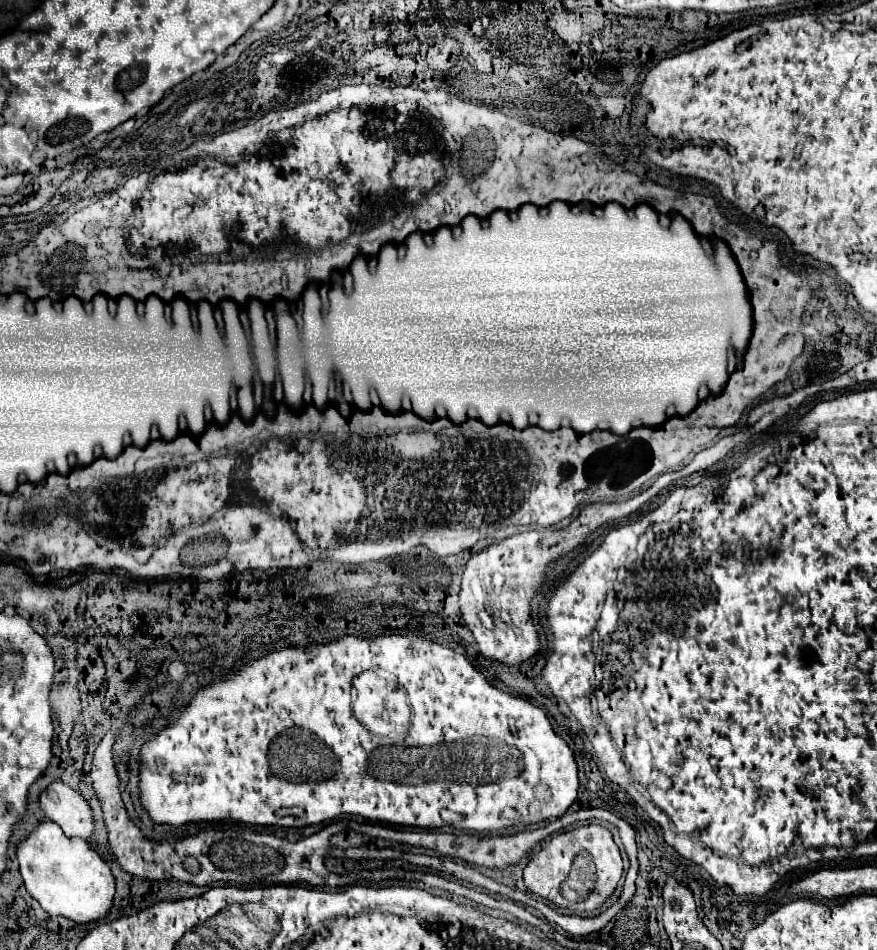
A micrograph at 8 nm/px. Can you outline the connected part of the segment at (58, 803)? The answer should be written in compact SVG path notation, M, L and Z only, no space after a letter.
M56 781L42 791L40 807L48 819L60 825L68 839L92 839L94 817L88 801L62 781Z

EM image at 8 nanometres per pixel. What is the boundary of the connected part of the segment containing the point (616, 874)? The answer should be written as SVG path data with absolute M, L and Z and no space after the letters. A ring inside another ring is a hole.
M586 825L586 827L578 827L578 829L572 829L572 831L566 831L566 833L560 833L560 835L552 837L552 841L546 843L542 847L542 851L536 853L534 859L524 869L524 885L526 885L528 893L538 895L538 897L550 901L558 909L568 909L570 913L598 909L614 893L620 877L622 877L622 857L620 849L614 843L612 833L604 825ZM580 851L586 851L586 853L592 855L594 863L596 863L596 871L598 871L598 881L596 881L594 891L584 901L568 903L568 901L564 901L564 897L560 893L560 885L564 881L564 863L570 863L570 869L572 869L572 861L574 861L574 857ZM612 863L614 863L614 867L610 867Z

